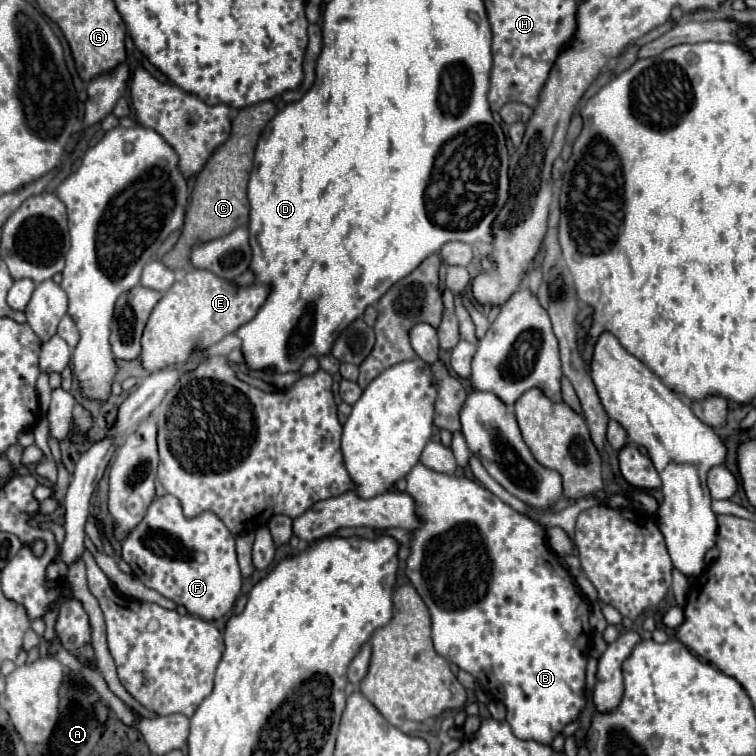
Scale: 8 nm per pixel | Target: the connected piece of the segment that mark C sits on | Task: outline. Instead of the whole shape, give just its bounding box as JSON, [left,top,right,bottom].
[162,102,276,270]

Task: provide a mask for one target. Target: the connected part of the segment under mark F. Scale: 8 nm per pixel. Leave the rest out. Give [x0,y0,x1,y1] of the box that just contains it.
[122,494,242,620]

